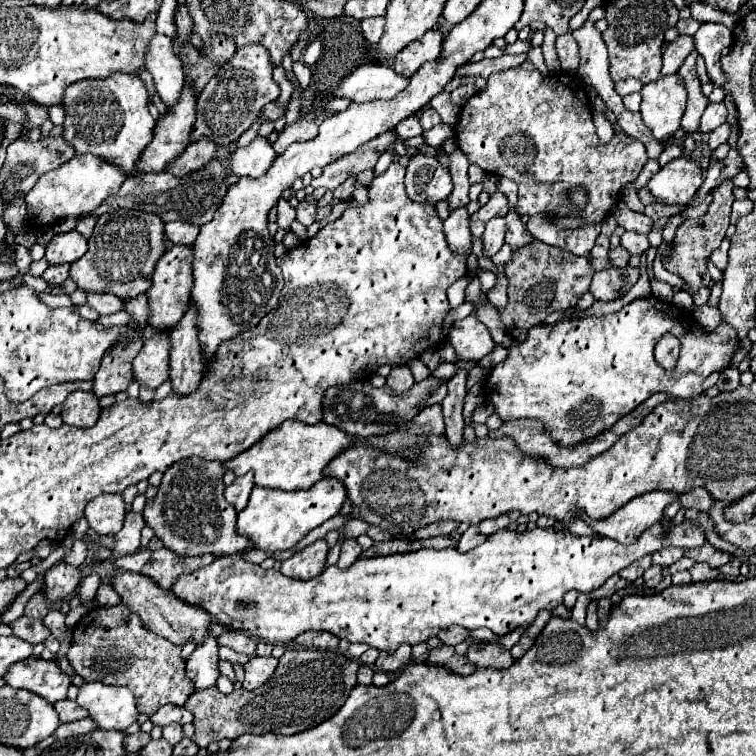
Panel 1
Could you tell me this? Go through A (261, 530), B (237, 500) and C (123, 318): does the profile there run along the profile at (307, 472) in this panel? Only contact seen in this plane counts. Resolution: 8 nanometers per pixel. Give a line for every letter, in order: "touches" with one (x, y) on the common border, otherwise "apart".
A: touches (288, 490)
B: touches (252, 475)
C: apart

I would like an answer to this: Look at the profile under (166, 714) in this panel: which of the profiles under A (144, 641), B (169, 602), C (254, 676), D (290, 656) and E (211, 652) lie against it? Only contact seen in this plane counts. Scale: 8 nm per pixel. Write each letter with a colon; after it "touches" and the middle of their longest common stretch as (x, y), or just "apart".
A: touches (166, 704)
B: apart
C: apart
D: touches (189, 712)
E: apart

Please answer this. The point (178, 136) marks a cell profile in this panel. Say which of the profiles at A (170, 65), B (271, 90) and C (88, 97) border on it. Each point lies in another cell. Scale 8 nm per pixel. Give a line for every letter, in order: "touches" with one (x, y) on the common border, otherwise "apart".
A: touches (179, 97)
B: touches (194, 119)
C: touches (145, 147)

